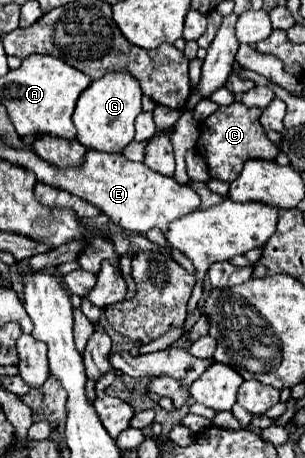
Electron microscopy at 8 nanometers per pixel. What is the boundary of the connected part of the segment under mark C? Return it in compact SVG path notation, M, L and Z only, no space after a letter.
M233 103L229 107L219 107L213 115L209 115L199 125L201 135L197 139L195 149L207 161L211 177L229 183L231 173L233 173L233 179L235 179L241 173L245 161L249 161L249 159L265 159L265 161L273 159L275 161L275 157L279 155L279 149L263 133L263 127L259 123L259 115L261 115L261 109L257 109L257 107Z

